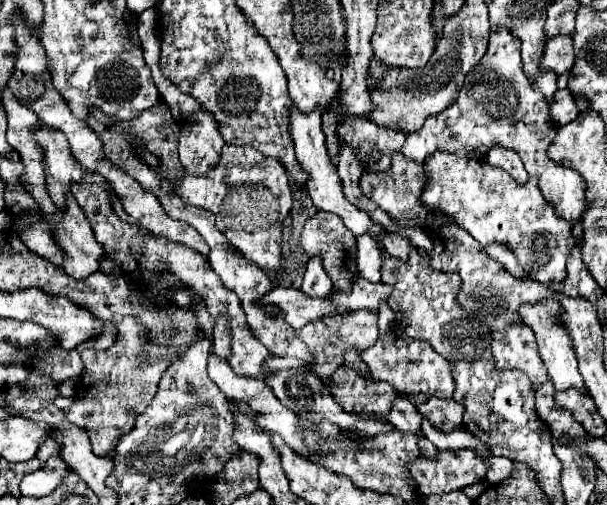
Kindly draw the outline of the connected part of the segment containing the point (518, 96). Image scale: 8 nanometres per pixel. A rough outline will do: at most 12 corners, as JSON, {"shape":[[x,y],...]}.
{"shape":[[500,27],[458,99],[400,153],[520,155],[556,215],[588,209],[578,171],[548,159],[556,125]]}

